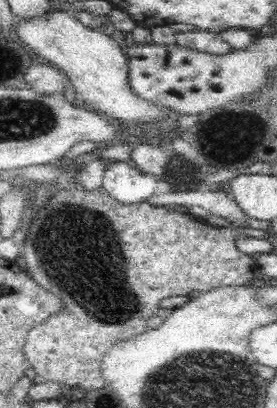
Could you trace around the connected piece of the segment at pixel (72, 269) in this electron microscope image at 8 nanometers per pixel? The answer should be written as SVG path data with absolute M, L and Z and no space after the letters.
M75 179L75 183L71 183L71 189L67 191L55 191L49 201L45 203L45 207L41 207L35 213L35 219L27 231L25 245L20 254L25 258L27 273L43 288L49 290L51 293L57 294L65 303L65 309L61 315L49 318L43 325L37 325L35 329L29 331L25 343L25 358L31 364L31 379L34 384L41 384L46 382L54 382L60 385L66 385L69 389L77 388L83 392L89 392L95 389L106 389L106 382L103 380L101 374L101 358L105 353L109 352L111 346L118 342L125 340L126 337L135 336L144 333L148 327L148 319L157 315L162 299L173 297L176 295L188 295L193 291L210 292L213 289L229 286L247 286L253 281L255 277L255 256L243 253L236 246L236 239L240 235L235 227L212 226L201 218L198 218L189 213L175 213L169 211L167 207L154 207L147 201L138 203L129 203L125 205L116 199L113 199L109 192L104 187L97 187L97 189L85 189L80 180Z

